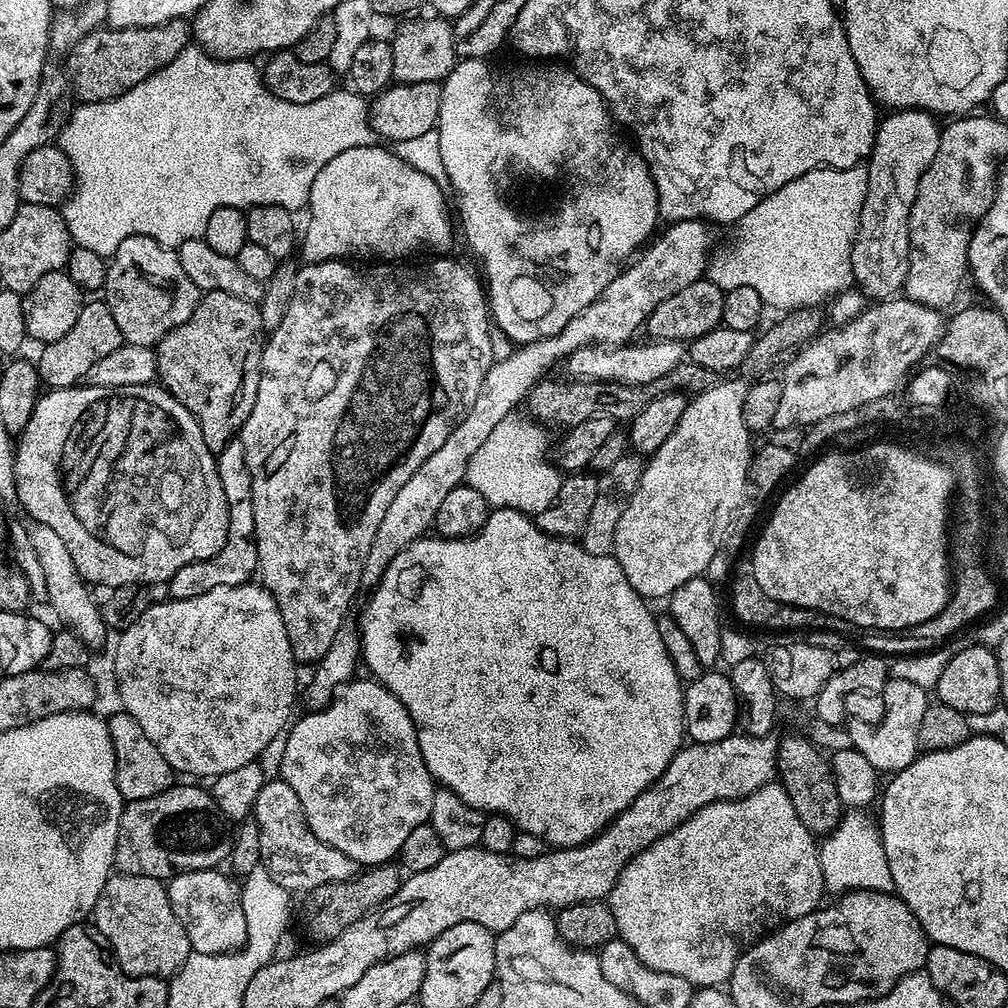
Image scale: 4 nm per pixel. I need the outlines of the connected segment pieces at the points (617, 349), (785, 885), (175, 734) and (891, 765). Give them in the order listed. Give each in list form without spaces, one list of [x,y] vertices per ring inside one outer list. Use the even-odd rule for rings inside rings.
[[[657,340],[648,344],[629,342],[619,346],[579,348],[566,357],[567,375],[574,380],[613,380],[619,384],[649,384],[674,370],[685,359],[686,348],[678,340]]]
[[[773,782],[754,790],[754,794],[749,796],[737,800],[715,800],[713,804],[702,806],[702,810],[686,818],[686,822],[678,825],[673,832],[658,837],[649,848],[642,850],[624,867],[618,882],[606,897],[606,903],[612,911],[619,939],[626,941],[638,954],[638,958],[646,962],[646,966],[650,966],[652,970],[662,970],[666,974],[678,974],[678,978],[686,978],[686,982],[690,982],[697,989],[702,989],[727,985],[734,966],[745,948],[749,948],[768,933],[776,931],[781,924],[816,911],[821,907],[823,900],[820,899],[823,896],[826,896],[826,889],[822,878],[817,837],[806,826],[802,826],[798,810],[794,810],[794,802],[790,802],[790,794],[786,794],[786,790],[779,782]]]
[[[263,584],[218,586],[185,600],[164,598],[161,604],[152,603],[146,614],[119,636],[114,663],[125,711],[146,730],[146,738],[158,746],[173,773],[185,772],[188,778],[230,774],[230,770],[257,763],[276,735],[278,740],[289,727],[296,696],[298,700],[298,665],[290,650],[290,638],[286,638],[286,622],[282,622],[278,602]]]
[[[889,679],[882,691],[884,698],[884,717],[877,722],[876,728],[872,724],[867,724],[864,720],[849,719],[846,724],[848,728],[848,736],[851,747],[861,752],[863,758],[870,765],[876,768],[880,774],[895,774],[902,771],[906,766],[910,766],[916,761],[918,755],[918,725],[922,722],[922,714],[926,714],[930,703],[930,696],[922,686],[914,686],[914,682],[906,682],[905,680]]]

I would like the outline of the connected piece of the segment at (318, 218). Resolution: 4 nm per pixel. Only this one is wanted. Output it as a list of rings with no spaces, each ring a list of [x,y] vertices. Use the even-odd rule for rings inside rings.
[[[369,146],[342,150],[314,178],[310,198],[306,205],[308,229],[302,232],[302,252],[307,263],[323,260],[348,260],[349,258],[375,258],[380,262],[396,262],[408,258],[411,252],[448,254],[452,248],[454,220],[448,217],[450,204],[444,201],[445,189],[440,188],[422,170],[414,170],[395,151]]]

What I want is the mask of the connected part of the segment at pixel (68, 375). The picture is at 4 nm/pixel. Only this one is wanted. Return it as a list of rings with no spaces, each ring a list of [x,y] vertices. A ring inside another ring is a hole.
[[[92,298],[80,307],[78,319],[62,338],[43,345],[39,350],[40,357],[34,363],[40,375],[41,385],[45,389],[70,388],[79,385],[85,379],[90,366],[95,366],[106,354],[118,350],[125,343],[122,330],[118,330],[118,322],[114,322],[114,314],[110,314],[108,305],[103,299]]]

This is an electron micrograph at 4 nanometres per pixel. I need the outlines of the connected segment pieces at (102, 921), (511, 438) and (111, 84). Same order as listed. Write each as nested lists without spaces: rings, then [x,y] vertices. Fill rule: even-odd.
[[[123,874],[109,876],[96,903],[94,923],[98,931],[106,934],[117,964],[127,976],[171,978],[193,953],[190,938],[186,938],[186,930],[178,922],[174,906],[170,906],[163,880]]]
[[[524,414],[507,416],[470,458],[464,479],[492,508],[509,508],[535,518],[560,499],[562,473],[550,459],[549,429]]]
[[[187,19],[171,20],[149,28],[110,28],[101,26],[86,34],[67,53],[67,75],[70,88],[80,104],[106,102],[134,90],[138,82],[150,78],[162,66],[174,62],[178,54],[190,43],[190,24]]]

